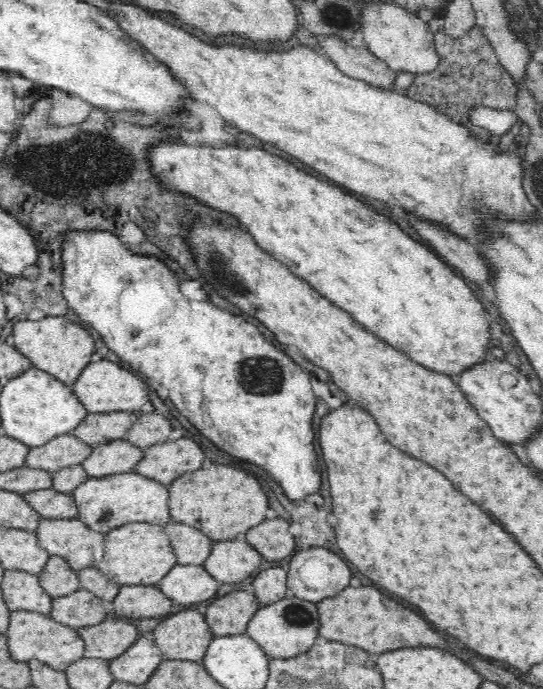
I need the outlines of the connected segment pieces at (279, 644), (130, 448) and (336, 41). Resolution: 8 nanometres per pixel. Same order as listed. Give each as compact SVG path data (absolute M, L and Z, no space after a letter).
M288 595L282 600L261 606L250 618L246 634L262 647L270 659L296 657L309 652L318 636L318 605Z
M126 439L112 440L95 446L90 456L82 462L86 474L92 477L118 473L134 473L135 465L142 461L143 450Z
M336 36L318 38L319 51L328 56L346 76L366 81L378 88L393 90L397 72L376 58L366 46L351 45Z

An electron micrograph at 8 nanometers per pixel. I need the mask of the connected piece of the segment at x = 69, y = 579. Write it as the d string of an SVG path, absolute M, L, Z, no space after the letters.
M49 556L46 566L38 574L38 580L44 591L52 598L68 596L81 589L78 572L61 556Z

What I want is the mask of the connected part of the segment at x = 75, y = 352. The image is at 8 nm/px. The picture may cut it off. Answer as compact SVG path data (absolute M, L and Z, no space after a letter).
M46 316L42 320L24 319L14 324L14 346L19 353L30 359L34 368L44 371L68 387L80 377L80 372L90 363L94 354L94 339L88 330L65 317Z

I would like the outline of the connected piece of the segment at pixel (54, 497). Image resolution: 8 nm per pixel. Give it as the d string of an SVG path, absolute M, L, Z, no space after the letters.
M48 488L23 493L22 497L41 519L73 520L79 518L78 507L72 494L64 494Z

